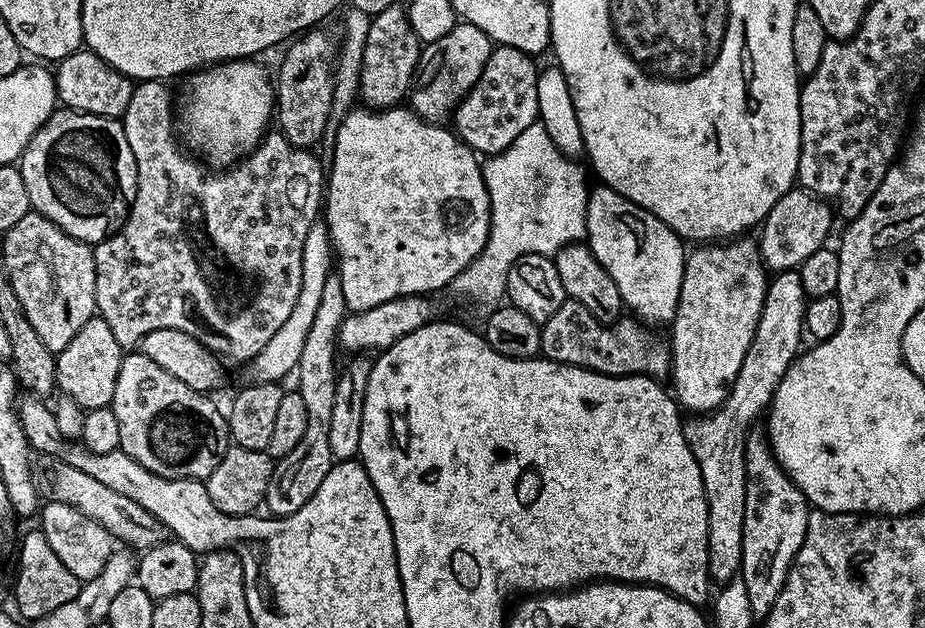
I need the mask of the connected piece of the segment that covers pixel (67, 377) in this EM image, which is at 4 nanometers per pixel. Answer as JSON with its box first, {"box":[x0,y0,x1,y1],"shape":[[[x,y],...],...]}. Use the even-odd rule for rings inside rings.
{"box":[56,314,125,408],"shape":[[[99,314],[90,318],[74,338],[70,338],[70,346],[63,348],[56,357],[56,388],[63,395],[69,396],[79,408],[107,408],[114,398],[114,386],[118,378],[118,370],[122,366],[125,349],[120,347],[118,338],[114,338],[114,330],[106,324]]]}

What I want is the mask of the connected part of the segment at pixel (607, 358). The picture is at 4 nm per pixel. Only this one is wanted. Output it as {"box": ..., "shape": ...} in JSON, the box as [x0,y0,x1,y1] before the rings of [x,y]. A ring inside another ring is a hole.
{"box":[540,299,672,378],"shape":[[[567,299],[554,318],[543,324],[540,330],[542,346],[540,351],[543,359],[553,360],[559,364],[570,364],[573,368],[588,368],[592,372],[600,372],[603,376],[650,376],[664,378],[672,371],[672,354],[670,344],[656,332],[651,332],[647,323],[636,318],[620,318],[613,324],[603,324],[582,304],[576,300]]]}

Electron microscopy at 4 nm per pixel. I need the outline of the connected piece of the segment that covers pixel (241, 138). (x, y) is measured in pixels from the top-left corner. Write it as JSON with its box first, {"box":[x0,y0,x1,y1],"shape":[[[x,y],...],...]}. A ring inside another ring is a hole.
{"box":[178,58,276,165],"shape":[[[256,58],[225,60],[223,64],[199,69],[183,81],[185,82],[184,89],[178,92],[178,128],[182,133],[183,143],[193,153],[203,157],[209,165],[231,165],[241,154],[255,148],[264,139],[273,123],[276,110],[276,89],[270,79],[270,72],[267,72],[259,64],[260,62]]]}

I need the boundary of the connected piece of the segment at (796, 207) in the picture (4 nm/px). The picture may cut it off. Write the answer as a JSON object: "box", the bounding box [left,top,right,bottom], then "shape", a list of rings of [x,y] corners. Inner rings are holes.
{"box":[758,186,834,273],"shape":[[[799,186],[792,187],[770,210],[759,229],[758,243],[760,254],[764,257],[765,269],[773,273],[799,269],[815,251],[825,247],[828,231],[832,228],[834,208],[827,200],[820,199],[813,192]]]}

